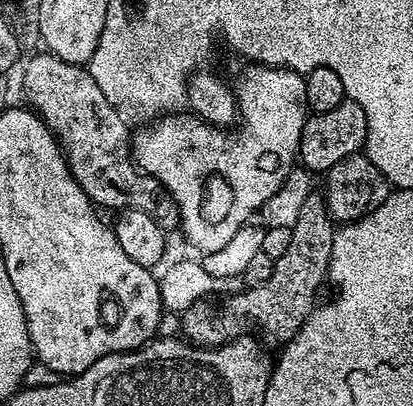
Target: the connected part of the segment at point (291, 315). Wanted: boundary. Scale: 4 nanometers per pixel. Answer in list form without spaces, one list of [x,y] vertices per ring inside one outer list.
[[[306,192],[299,215],[291,228],[291,243],[287,251],[283,251],[283,255],[273,262],[271,279],[254,289],[242,288],[242,293],[223,298],[214,309],[214,302],[209,299],[187,307],[187,311],[180,314],[184,340],[202,347],[216,347],[256,331],[258,334],[266,333],[273,341],[287,343],[301,330],[318,304],[317,292],[321,284],[326,284],[329,276],[334,232],[335,222],[325,206],[324,192]]]

